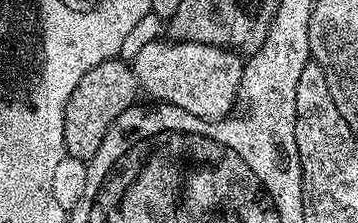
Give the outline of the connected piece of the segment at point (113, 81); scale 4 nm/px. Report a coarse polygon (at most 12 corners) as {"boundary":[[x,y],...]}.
{"boundary":[[119,58],[82,74],[64,107],[65,153],[98,154],[137,103]]}

